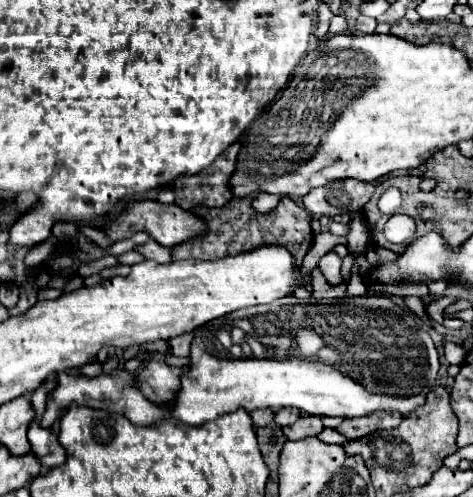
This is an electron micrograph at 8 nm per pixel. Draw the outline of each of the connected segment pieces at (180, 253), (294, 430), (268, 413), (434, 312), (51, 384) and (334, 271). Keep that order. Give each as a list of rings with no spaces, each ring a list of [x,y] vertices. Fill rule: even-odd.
[[[249,194],[249,196],[243,196],[243,198],[235,196],[233,200],[229,200],[221,208],[207,208],[207,206],[197,208],[195,214],[201,216],[207,222],[209,234],[203,236],[203,238],[191,240],[187,244],[175,246],[173,248],[173,260],[175,258],[177,260],[181,260],[181,258],[217,260],[217,258],[247,250],[247,248],[255,248],[255,244],[287,244],[287,248],[291,248],[291,252],[295,252],[295,260],[303,260],[303,256],[307,254],[307,250],[313,244],[313,230],[309,226],[311,214],[287,196],[269,214],[259,214],[253,208],[255,196],[257,194]]]
[[[301,416],[295,424],[291,426],[283,426],[283,436],[287,440],[301,440],[307,436],[317,436],[323,430],[323,422],[319,416]]]
[[[253,410],[251,418],[253,418],[255,426],[265,426],[275,420],[275,412],[273,410]]]
[[[443,296],[438,300],[432,302],[426,308],[426,312],[435,322],[442,324],[445,318],[443,311],[446,309],[447,306],[452,304],[454,301],[456,300],[451,296]]]
[[[55,378],[45,380],[45,382],[33,392],[33,396],[31,396],[31,404],[33,404],[33,408],[35,408],[35,414],[43,412],[43,408],[45,408],[45,398],[47,398],[47,392],[49,392],[51,388],[55,388]]]
[[[327,252],[321,260],[319,260],[319,270],[323,272],[323,276],[329,280],[329,284],[341,284],[341,256],[337,252]]]

